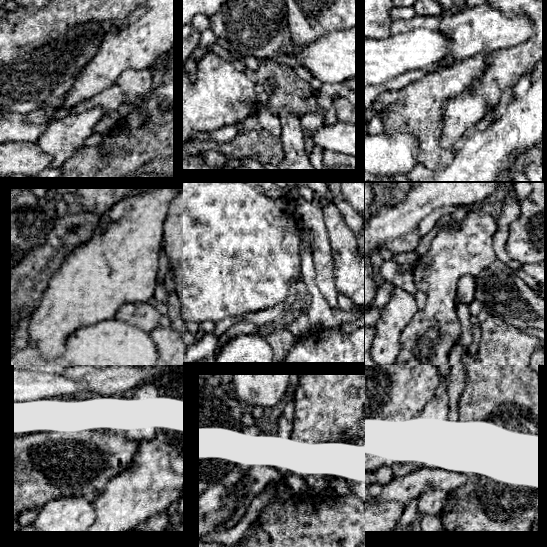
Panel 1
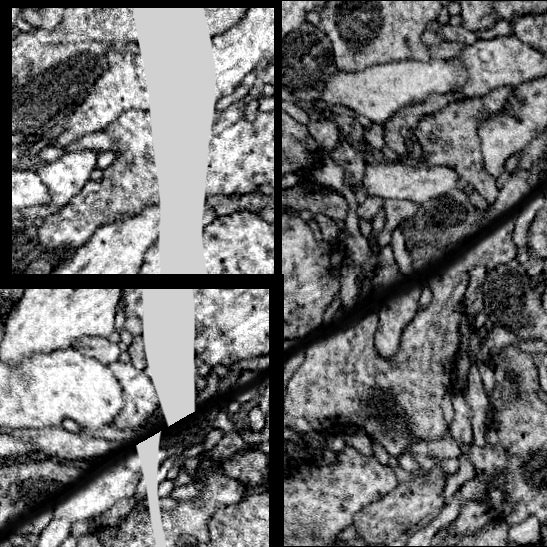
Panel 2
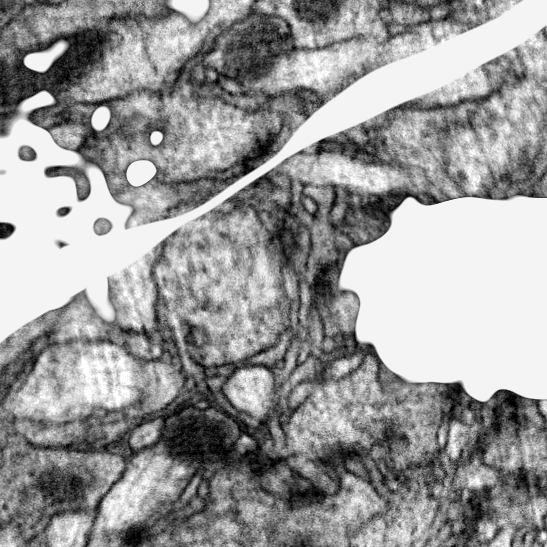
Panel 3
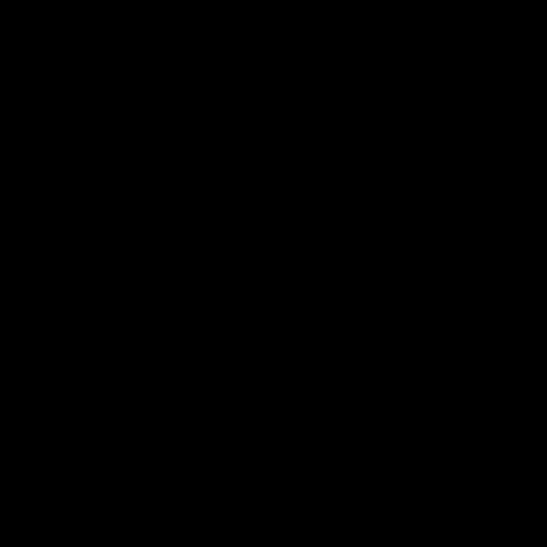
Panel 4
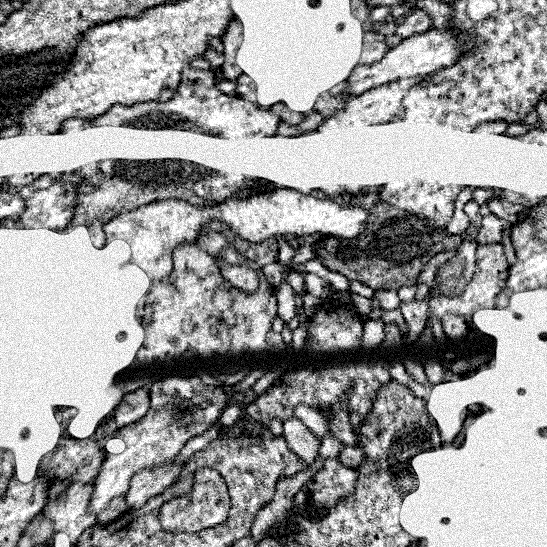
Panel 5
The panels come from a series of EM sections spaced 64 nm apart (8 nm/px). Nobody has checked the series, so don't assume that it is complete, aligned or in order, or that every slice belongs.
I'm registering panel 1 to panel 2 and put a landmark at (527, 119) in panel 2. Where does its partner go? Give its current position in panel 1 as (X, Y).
(485, 93)

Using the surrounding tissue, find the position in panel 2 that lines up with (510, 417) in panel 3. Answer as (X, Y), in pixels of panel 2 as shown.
(514, 393)

